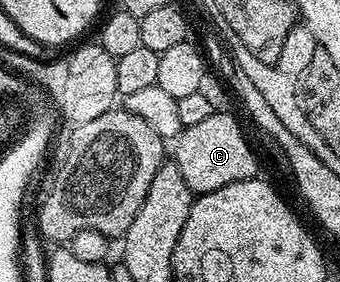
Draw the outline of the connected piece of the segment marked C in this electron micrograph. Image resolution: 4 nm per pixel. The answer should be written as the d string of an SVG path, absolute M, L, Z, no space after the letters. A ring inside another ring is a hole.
M216 111L208 115L208 119L196 123L196 127L183 128L176 144L178 146L172 149L173 164L180 167L184 183L188 183L191 193L195 195L220 191L220 187L228 187L228 183L252 181L259 176L254 149L246 142L241 123L230 113Z

